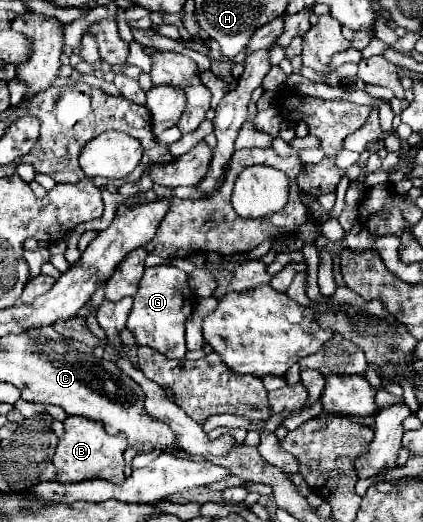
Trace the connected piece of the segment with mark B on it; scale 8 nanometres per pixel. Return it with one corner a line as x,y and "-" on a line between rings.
67,417
65,421
65,437
59,441
53,465
57,467
57,481
87,481
87,479
105,479
111,483
123,483
125,481
125,447
127,439
125,435
109,437
101,423
85,419
85,417

